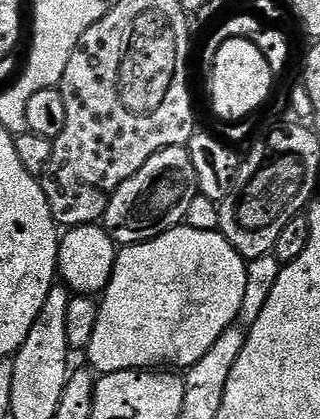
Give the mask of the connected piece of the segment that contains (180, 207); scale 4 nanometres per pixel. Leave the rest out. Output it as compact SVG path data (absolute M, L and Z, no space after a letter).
M187 147L167 148L154 154L154 158L150 158L150 162L146 162L146 166L142 166L142 170L138 170L138 174L134 174L134 178L122 182L122 186L118 186L118 190L110 198L110 206L104 212L102 226L120 246L141 244L147 240L153 240L163 232L168 232L171 228L184 224L186 210L189 208L190 202L194 202L197 194L194 162L190 162Z

